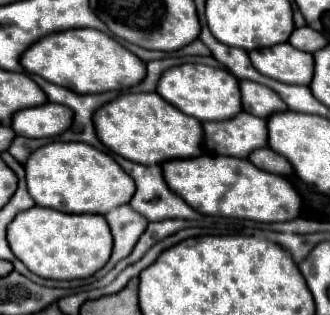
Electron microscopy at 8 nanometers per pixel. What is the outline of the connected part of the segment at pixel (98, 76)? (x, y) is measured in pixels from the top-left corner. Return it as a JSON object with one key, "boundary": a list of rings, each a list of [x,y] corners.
{"boundary":[[[76,28],[44,36],[24,52],[20,64],[26,68],[26,72],[38,74],[44,80],[64,86],[76,94],[126,90],[146,78],[146,64],[136,54],[126,50],[108,34],[92,28]]]}

